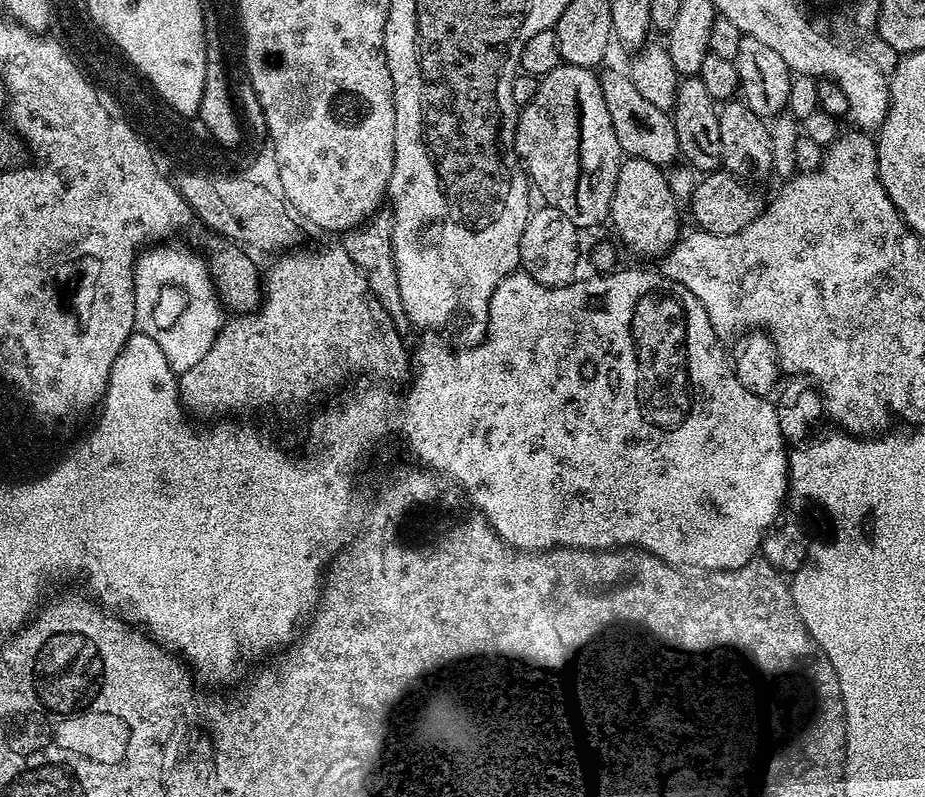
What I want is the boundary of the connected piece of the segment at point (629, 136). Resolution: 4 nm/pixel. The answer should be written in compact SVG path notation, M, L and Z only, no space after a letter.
M614 68L605 70L599 73L600 85L621 153L631 159L654 162L663 168L673 165L679 157L679 148L671 115L642 97L629 73Z

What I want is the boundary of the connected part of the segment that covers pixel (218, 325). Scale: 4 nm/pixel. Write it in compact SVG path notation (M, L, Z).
M160 242L139 253L132 277L136 287L134 324L139 332L158 342L158 350L166 354L166 362L179 374L206 358L226 323L226 312L212 283L209 261L172 243L176 242Z

